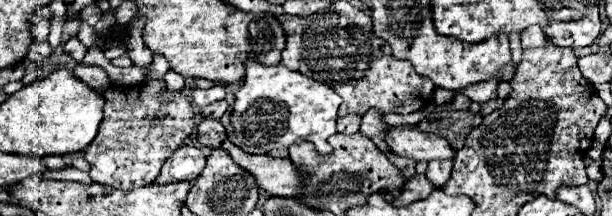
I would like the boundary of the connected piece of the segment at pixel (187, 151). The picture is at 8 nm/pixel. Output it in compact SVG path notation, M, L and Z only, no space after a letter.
M181 146L177 148L171 158L165 160L161 174L157 176L157 184L169 184L169 182L193 182L205 168L205 156L195 146Z

